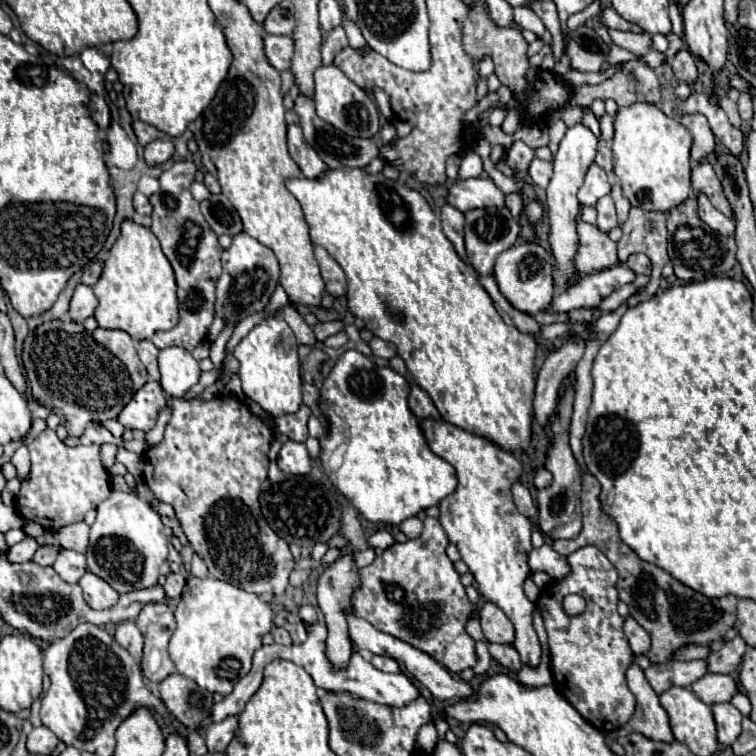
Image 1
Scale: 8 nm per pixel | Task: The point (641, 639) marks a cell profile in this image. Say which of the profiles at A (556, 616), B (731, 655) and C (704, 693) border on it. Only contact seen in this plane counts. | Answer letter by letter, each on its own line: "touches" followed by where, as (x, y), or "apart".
A: touches (627, 640)
B: apart
C: apart

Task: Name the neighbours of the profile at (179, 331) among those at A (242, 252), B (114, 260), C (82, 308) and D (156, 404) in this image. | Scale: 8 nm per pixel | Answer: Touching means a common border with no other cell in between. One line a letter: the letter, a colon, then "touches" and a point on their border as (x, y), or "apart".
A: touches (217, 281)
B: touches (174, 280)
C: apart
D: apart

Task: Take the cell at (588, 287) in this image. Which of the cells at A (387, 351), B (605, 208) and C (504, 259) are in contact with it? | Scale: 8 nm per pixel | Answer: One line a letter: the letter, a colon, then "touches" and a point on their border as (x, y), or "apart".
A: apart
B: apart
C: touches (551, 298)

